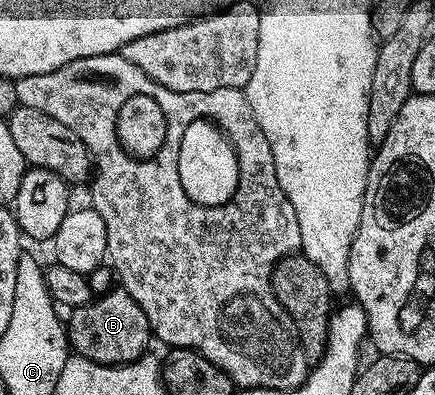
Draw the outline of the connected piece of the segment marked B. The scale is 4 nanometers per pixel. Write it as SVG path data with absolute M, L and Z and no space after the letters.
M114 287L96 299L73 310L67 323L70 350L78 357L86 357L100 365L126 365L146 356L151 342L151 330L143 307L131 299L126 289Z

